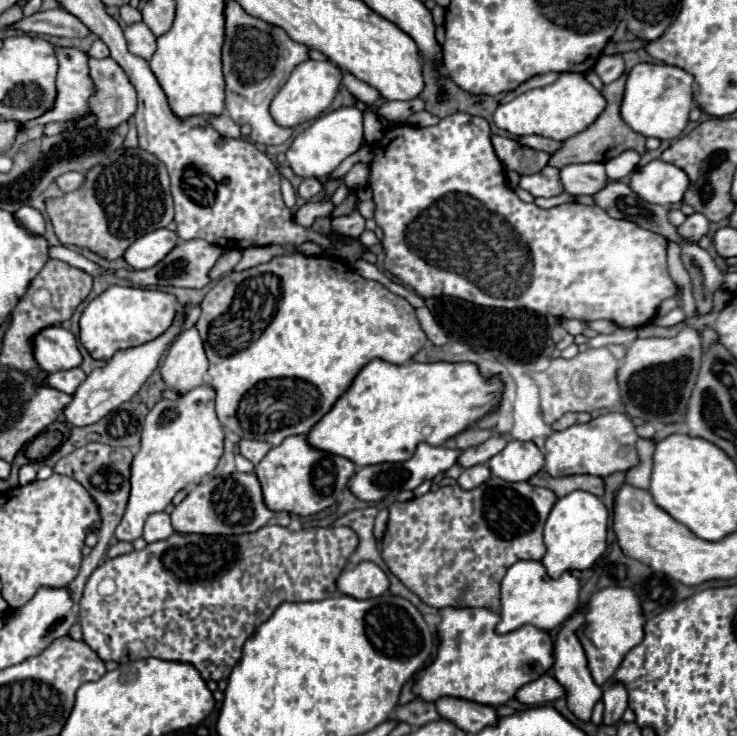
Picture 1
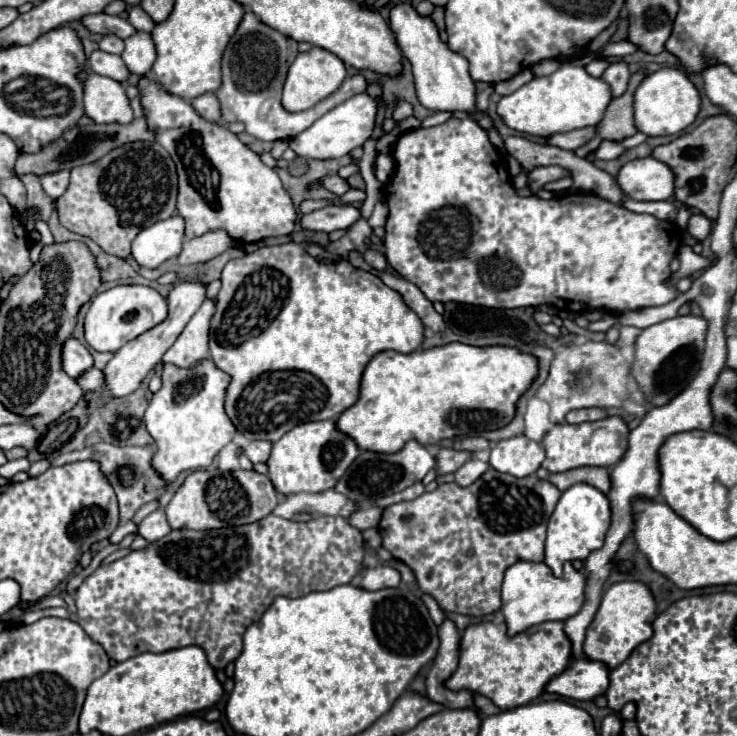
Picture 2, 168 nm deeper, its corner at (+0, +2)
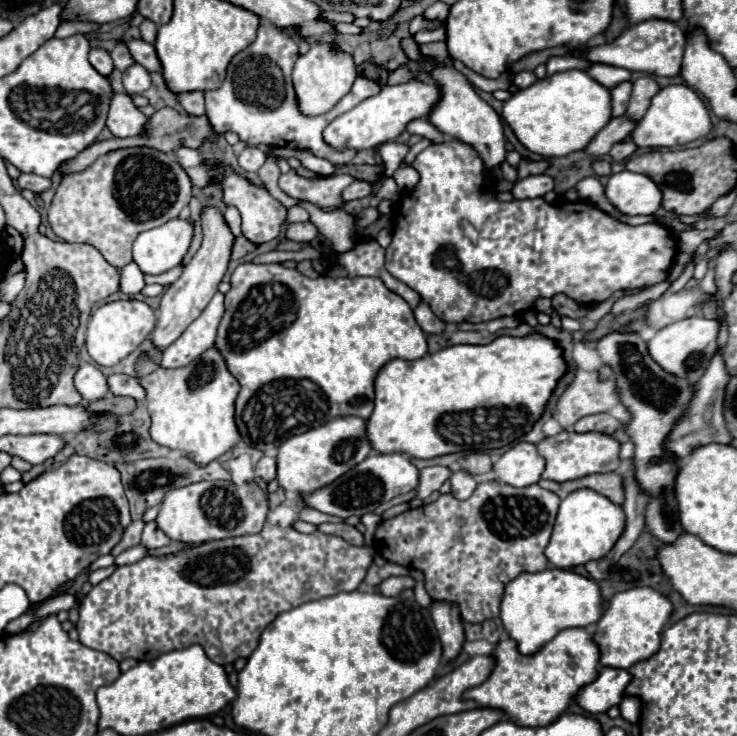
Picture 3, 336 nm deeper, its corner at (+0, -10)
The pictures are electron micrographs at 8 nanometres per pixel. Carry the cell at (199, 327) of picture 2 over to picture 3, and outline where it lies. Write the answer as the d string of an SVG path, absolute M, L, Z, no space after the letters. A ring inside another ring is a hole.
M216 292L206 310L186 328L186 332L162 352L162 368L184 368L196 356L204 354L208 348L214 346L216 330L220 318L224 314L224 294Z

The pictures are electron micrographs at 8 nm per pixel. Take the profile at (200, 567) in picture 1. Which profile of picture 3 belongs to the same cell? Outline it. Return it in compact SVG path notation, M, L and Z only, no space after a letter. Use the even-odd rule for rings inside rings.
M266 524L262 532L252 536L214 540L190 546L178 554L146 556L136 564L118 566L112 576L96 584L80 602L76 630L84 646L106 652L118 662L126 658L156 660L160 654L200 644L212 662L226 666L236 658L248 658L258 646L262 630L280 612L296 608L296 604L304 604L304 600L356 590L370 564L372 548L358 548L338 536L322 534L318 530L302 534L294 528Z

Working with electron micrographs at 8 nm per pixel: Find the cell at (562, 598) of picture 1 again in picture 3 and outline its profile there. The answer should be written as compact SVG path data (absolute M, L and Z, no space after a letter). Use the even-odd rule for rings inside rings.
M548 568L534 574L520 574L518 578L506 584L500 604L500 620L510 638L516 640L518 652L522 654L534 654L538 648L550 642L560 630L596 624L600 612L602 598L598 584L576 572L558 568Z

